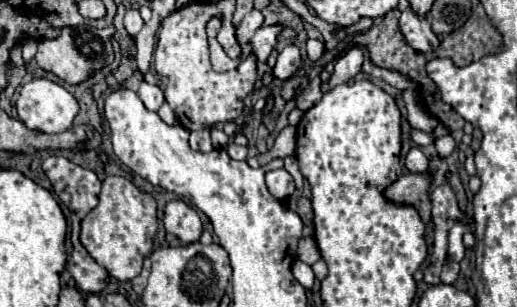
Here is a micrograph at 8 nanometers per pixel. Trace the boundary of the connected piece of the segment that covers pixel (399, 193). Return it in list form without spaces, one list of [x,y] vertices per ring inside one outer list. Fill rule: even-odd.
[[[406,173],[398,177],[392,185],[384,189],[384,197],[392,203],[402,203],[410,205],[418,211],[424,223],[430,221],[430,199],[428,199],[428,185],[430,185],[430,175],[412,175]]]

